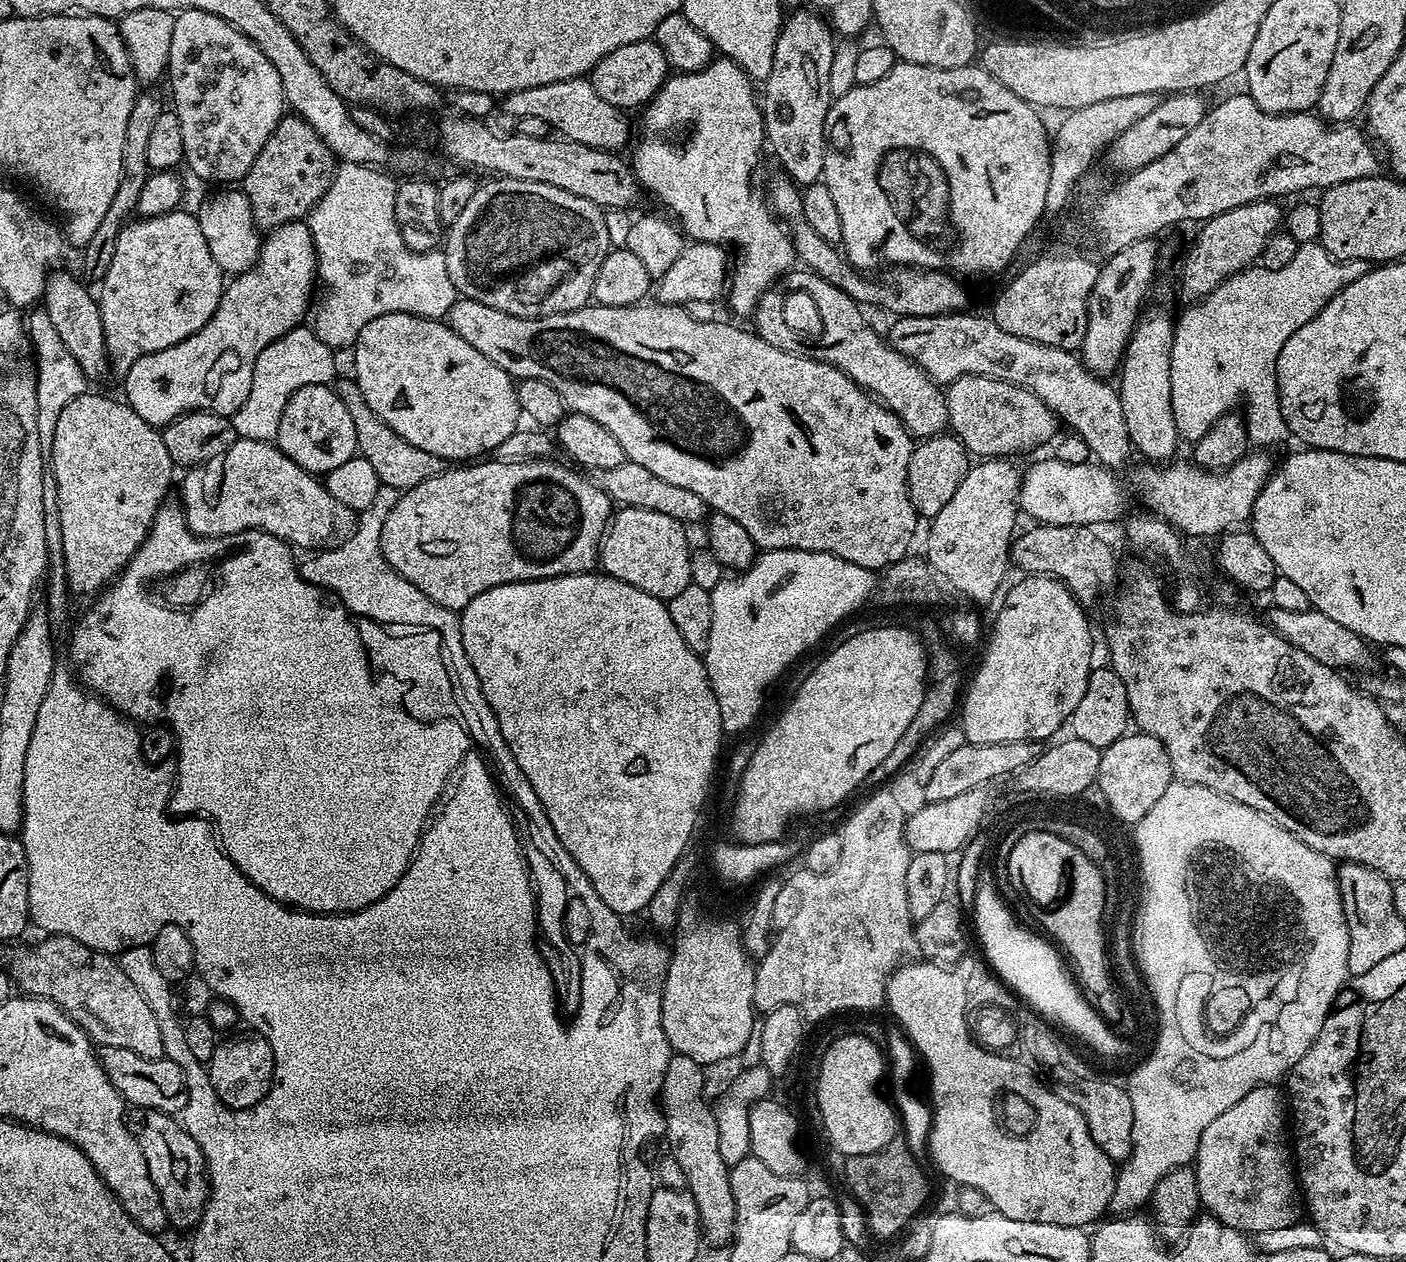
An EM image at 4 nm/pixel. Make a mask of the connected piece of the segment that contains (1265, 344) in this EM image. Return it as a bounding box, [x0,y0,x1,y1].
[1170,242,1369,450]

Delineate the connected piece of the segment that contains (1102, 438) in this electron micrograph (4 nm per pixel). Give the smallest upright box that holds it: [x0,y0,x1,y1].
[886,310,1130,470]

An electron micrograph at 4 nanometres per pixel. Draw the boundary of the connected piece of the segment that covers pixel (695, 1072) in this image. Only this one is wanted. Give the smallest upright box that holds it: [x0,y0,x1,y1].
[660,1054,736,1240]

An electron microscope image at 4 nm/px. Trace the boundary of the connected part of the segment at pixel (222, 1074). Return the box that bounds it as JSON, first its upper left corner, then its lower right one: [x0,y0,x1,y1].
[208,1030,276,1108]

